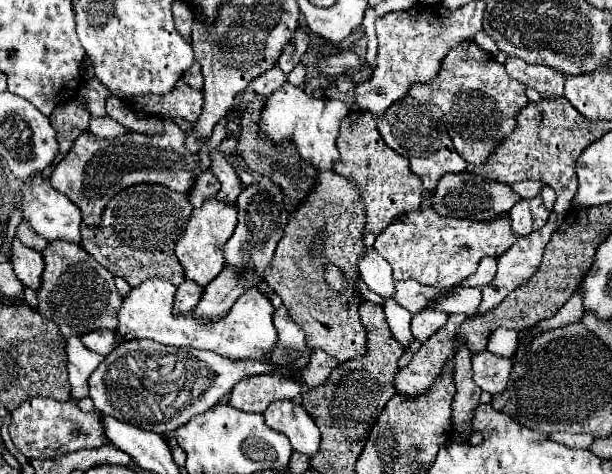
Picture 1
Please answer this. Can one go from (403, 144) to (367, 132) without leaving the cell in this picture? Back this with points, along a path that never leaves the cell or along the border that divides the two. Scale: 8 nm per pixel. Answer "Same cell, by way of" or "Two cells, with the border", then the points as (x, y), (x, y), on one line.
Two cells, with the border (378, 122), (378, 132), (382, 135), (384, 142), (392, 150), (398, 152), (399, 155), (405, 156), (407, 161), (410, 161), (412, 171)

